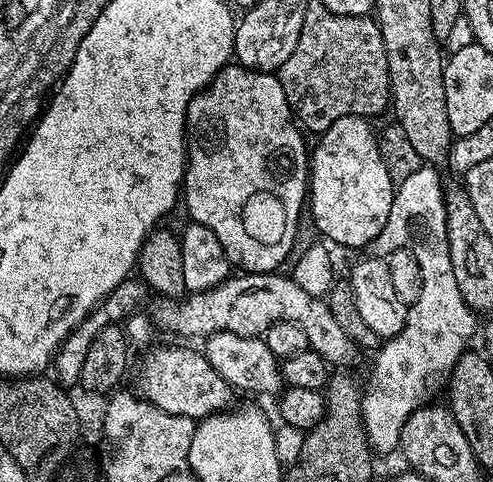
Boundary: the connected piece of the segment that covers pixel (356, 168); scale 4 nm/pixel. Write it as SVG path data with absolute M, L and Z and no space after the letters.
M344 117L343 119L335 119L335 123L331 123L331 127L325 130L316 138L317 146L311 149L311 168L309 170L309 184L307 186L307 205L311 210L313 208L313 221L317 224L317 229L322 233L326 242L332 243L334 246L342 245L345 249L361 249L364 245L372 246L376 242L377 236L385 231L387 223L387 215L391 215L391 203L393 202L393 194L395 192L395 182L391 175L388 174L387 167L384 166L384 159L380 155L380 147L378 145L379 137L374 131L368 120L363 117Z

